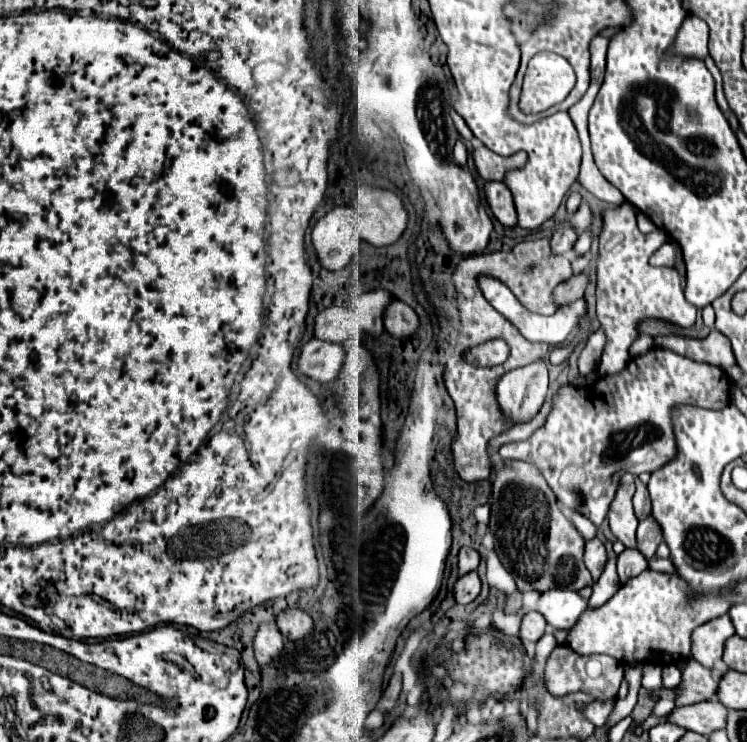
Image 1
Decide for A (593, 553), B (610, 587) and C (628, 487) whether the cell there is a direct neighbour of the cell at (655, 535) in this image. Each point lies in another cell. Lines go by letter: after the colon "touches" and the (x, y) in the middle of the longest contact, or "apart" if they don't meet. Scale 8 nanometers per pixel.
A: apart
B: apart
C: touches (635, 535)

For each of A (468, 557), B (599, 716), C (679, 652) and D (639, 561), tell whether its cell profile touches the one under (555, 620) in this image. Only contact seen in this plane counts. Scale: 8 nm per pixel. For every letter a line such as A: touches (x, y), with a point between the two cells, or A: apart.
A: apart
B: apart
C: touches (578, 617)
D: apart

